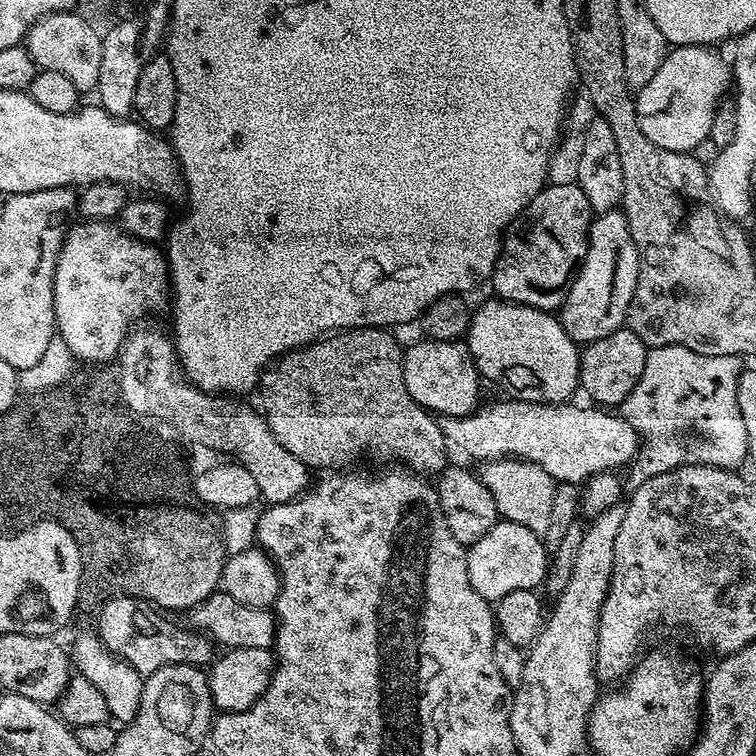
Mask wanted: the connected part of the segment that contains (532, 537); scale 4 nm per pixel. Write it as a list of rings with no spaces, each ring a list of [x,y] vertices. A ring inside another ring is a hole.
[[[497,519],[496,525],[486,530],[478,542],[467,545],[466,551],[470,586],[489,602],[506,598],[506,594],[514,594],[514,590],[539,589],[548,575],[550,553],[544,547],[541,533],[526,530],[526,526],[518,526],[518,522]]]

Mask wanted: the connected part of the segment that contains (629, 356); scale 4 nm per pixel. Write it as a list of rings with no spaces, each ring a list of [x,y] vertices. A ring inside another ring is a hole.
[[[626,326],[620,327],[606,338],[598,338],[598,342],[583,345],[580,354],[579,387],[592,399],[589,401],[593,405],[603,406],[608,410],[623,405],[630,390],[638,386],[638,378],[642,378],[642,370],[646,366],[649,351],[642,338],[638,338],[638,334],[634,334]]]

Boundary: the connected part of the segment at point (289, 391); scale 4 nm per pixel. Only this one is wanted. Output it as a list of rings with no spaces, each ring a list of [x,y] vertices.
[[[387,328],[333,332],[305,347],[285,352],[264,369],[258,393],[266,426],[270,426],[270,434],[309,470],[344,470],[355,465],[352,463],[363,452],[380,460],[401,460],[407,471],[425,478],[435,478],[449,467],[450,445],[433,413],[410,398],[404,381],[402,344],[392,334]]]

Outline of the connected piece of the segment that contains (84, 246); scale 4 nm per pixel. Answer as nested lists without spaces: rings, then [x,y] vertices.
[[[87,219],[79,223],[67,229],[54,266],[56,335],[70,346],[77,361],[104,364],[119,357],[124,340],[143,316],[169,307],[168,257],[155,243],[128,235],[119,223]]]

